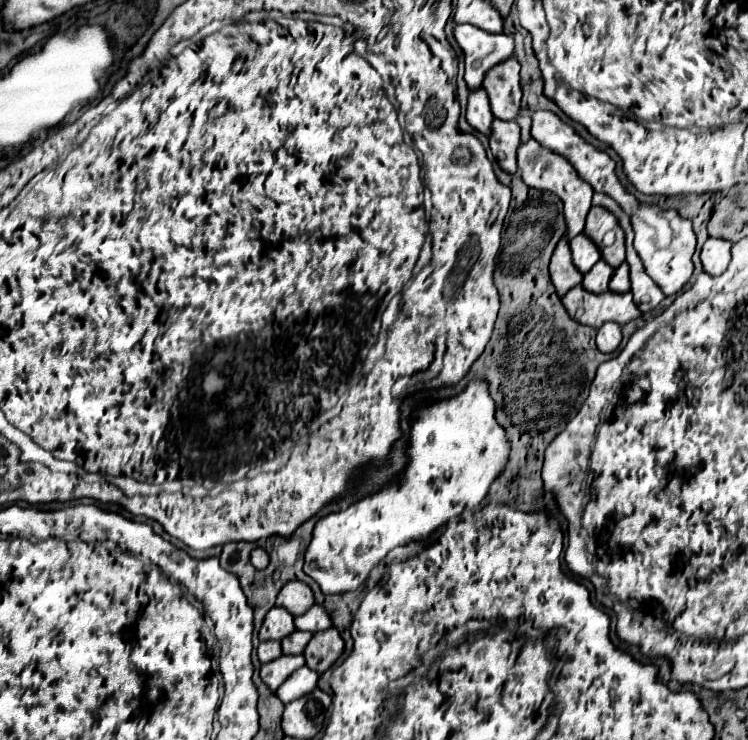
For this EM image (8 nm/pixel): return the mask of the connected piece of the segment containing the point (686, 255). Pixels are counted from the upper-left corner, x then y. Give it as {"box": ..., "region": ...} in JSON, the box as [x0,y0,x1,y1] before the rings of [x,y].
{"box":[632,210,696,296],"region":[[[668,210],[668,220],[670,220],[670,226],[672,226],[672,242],[670,242],[668,248],[658,248],[654,244],[654,230],[650,226],[646,226],[638,216],[632,216],[632,220],[636,220],[634,222],[634,232],[636,232],[634,246],[636,246],[638,256],[644,262],[644,268],[646,268],[648,276],[660,286],[660,290],[666,296],[672,296],[672,294],[680,292],[684,288],[684,284],[690,280],[692,270],[694,270],[692,254],[696,250],[696,236],[694,236],[694,230],[692,230],[692,222],[680,218],[676,210]]]}

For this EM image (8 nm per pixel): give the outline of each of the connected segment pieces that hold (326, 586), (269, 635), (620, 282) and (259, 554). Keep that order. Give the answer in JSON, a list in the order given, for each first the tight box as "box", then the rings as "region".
[{"box":[304,384,510,594],"region":[[[472,384],[472,386],[466,388],[464,394],[454,396],[454,398],[450,398],[450,400],[442,400],[442,402],[436,402],[436,404],[420,406],[420,408],[416,410],[416,420],[412,420],[412,440],[410,440],[410,446],[408,446],[410,464],[408,464],[406,472],[402,474],[402,478],[396,480],[394,484],[386,486],[384,490],[372,494],[370,498],[358,500],[356,504],[352,504],[350,508],[346,508],[346,510],[342,510],[342,512],[328,514],[328,516],[320,518],[318,524],[316,524],[316,528],[314,528],[312,542],[310,542],[308,550],[306,550],[304,572],[306,572],[310,578],[314,578],[314,580],[318,582],[318,586],[320,586],[320,590],[322,590],[324,594],[344,594],[344,592],[356,590],[356,588],[366,580],[368,572],[370,572],[370,570],[372,570],[372,568],[374,568],[374,566],[376,566],[376,564],[378,564],[378,562],[380,562],[380,560],[382,560],[382,558],[384,558],[392,548],[402,546],[402,544],[412,542],[412,540],[428,540],[430,534],[432,534],[436,528],[440,528],[442,524],[446,524],[452,516],[462,514],[466,508],[474,508],[474,506],[476,506],[476,504],[478,504],[478,502],[488,494],[488,488],[490,488],[490,484],[496,480],[498,472],[504,470],[504,466],[506,466],[506,462],[508,462],[508,452],[510,452],[510,444],[508,444],[508,440],[506,440],[504,430],[500,430],[500,426],[498,426],[496,420],[494,420],[494,406],[492,406],[492,400],[488,398],[488,392],[486,392],[486,388],[484,388],[482,384]]]},{"box":[258,606,296,642],"region":[[[274,606],[264,618],[258,638],[262,642],[264,640],[280,640],[280,638],[286,638],[288,634],[292,634],[292,630],[296,630],[294,628],[294,616],[286,608]]]},{"box":[608,264,630,292],"region":[[[620,264],[616,270],[614,270],[614,276],[610,280],[610,286],[608,286],[612,292],[628,292],[630,290],[630,278],[628,278],[628,264]]]},{"box":[252,548,268,570],"region":[[[256,548],[256,550],[252,552],[252,566],[254,566],[256,570],[264,570],[264,568],[268,566],[268,554],[266,554],[264,548]]]}]

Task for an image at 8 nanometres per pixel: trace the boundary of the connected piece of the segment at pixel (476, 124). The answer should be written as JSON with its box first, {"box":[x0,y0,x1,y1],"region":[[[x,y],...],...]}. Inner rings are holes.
{"box":[466,88,492,136],"region":[[[480,88],[480,90],[474,90],[470,92],[470,98],[468,98],[468,110],[466,110],[466,120],[472,128],[476,128],[478,132],[490,136],[492,134],[492,112],[490,112],[490,104],[488,104],[488,96],[486,92]]]}

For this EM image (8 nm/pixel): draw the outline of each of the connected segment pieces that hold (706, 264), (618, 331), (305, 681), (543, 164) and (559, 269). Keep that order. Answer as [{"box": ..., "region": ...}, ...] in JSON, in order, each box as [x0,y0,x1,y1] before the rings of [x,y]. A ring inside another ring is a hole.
[{"box":[700,238,732,276],"region":[[[708,238],[700,252],[700,262],[704,272],[710,276],[720,276],[730,262],[730,248],[732,248],[732,242],[728,240]]]},{"box":[596,322,622,354],"region":[[[616,322],[604,324],[596,334],[596,346],[604,354],[612,354],[622,342],[622,328]]]},{"box":[276,666,318,704],"region":[[[302,666],[294,674],[290,674],[284,684],[280,684],[280,688],[276,690],[276,696],[284,704],[288,704],[288,702],[312,692],[316,688],[316,682],[318,682],[318,674],[314,670],[310,670],[308,666]]]},{"box":[518,140,594,238],"region":[[[528,140],[526,144],[522,144],[518,148],[518,166],[520,166],[522,180],[530,188],[536,188],[536,190],[542,190],[542,192],[552,192],[564,202],[564,220],[566,220],[566,226],[568,226],[568,238],[578,236],[584,230],[584,220],[586,220],[586,214],[590,210],[590,200],[592,200],[592,194],[594,194],[592,186],[576,174],[574,166],[564,156],[544,148],[536,140]]]},{"box":[550,236,582,296],"region":[[[562,236],[562,240],[558,242],[558,246],[552,254],[550,278],[552,278],[552,284],[554,284],[558,296],[564,296],[572,286],[578,286],[582,282],[582,274],[572,264],[570,246],[568,246],[566,236]]]}]

